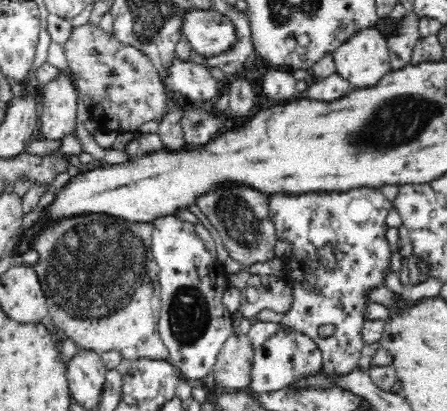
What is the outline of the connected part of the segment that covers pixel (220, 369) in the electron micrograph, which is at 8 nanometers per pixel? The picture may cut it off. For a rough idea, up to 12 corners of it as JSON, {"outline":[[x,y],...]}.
{"outline":[[233,332],[213,366],[215,390],[249,388],[254,351]]}

